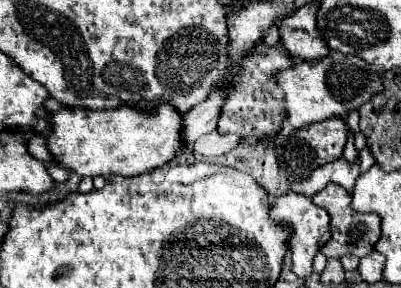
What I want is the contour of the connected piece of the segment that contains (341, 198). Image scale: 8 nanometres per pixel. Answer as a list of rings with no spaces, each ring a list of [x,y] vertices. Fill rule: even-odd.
[[[328,184],[322,192],[318,192],[316,196],[312,196],[312,202],[326,208],[328,214],[330,214],[330,232],[332,232],[332,238],[322,246],[322,254],[326,258],[340,258],[344,254],[354,254],[358,258],[364,258],[366,254],[370,254],[374,250],[374,244],[378,242],[380,238],[380,216],[378,214],[360,214],[360,212],[354,212],[350,202],[352,202],[352,196],[350,192],[346,192],[342,186],[338,184]]]

